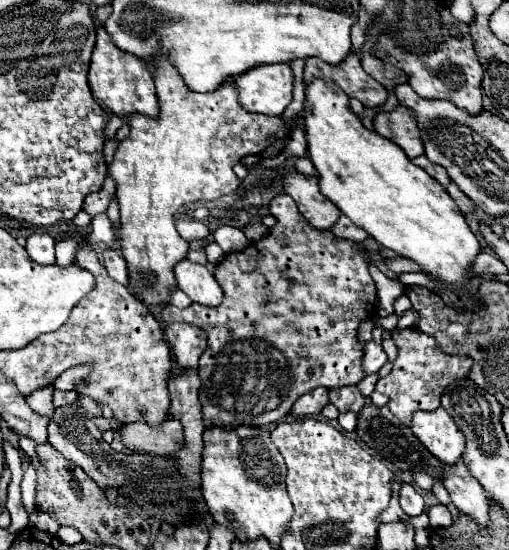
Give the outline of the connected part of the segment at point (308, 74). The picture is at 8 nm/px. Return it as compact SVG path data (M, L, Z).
M352 52L344 62L336 66L326 64L320 58L308 58L304 66L304 84L308 86L316 78L338 84L350 96L360 96L360 102L366 108L380 108L388 98L386 88L364 72L356 52Z

